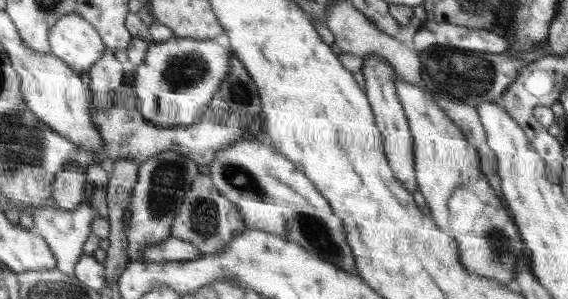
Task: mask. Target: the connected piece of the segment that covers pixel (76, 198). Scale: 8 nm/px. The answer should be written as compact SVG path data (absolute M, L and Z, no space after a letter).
M67 164L54 178L53 192L50 195L55 200L55 206L73 210L85 202L83 186L86 181L86 175L76 164Z

